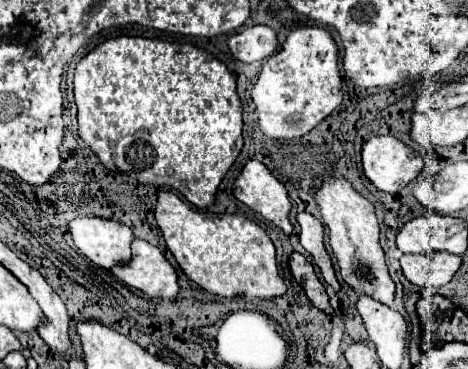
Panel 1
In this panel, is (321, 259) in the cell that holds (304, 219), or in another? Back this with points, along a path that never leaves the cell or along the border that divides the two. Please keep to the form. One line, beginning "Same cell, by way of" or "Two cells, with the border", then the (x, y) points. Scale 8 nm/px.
Same cell, by way of (316, 239)

